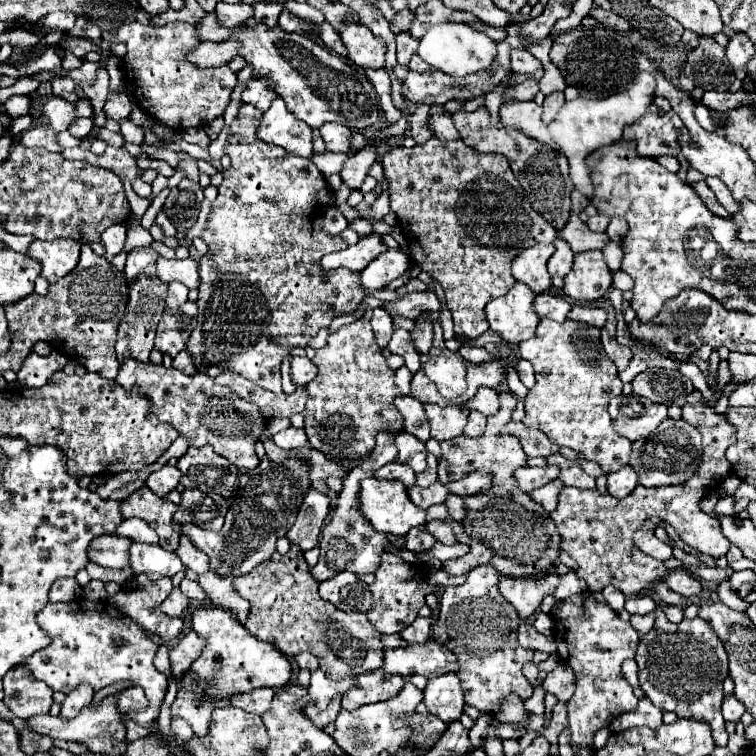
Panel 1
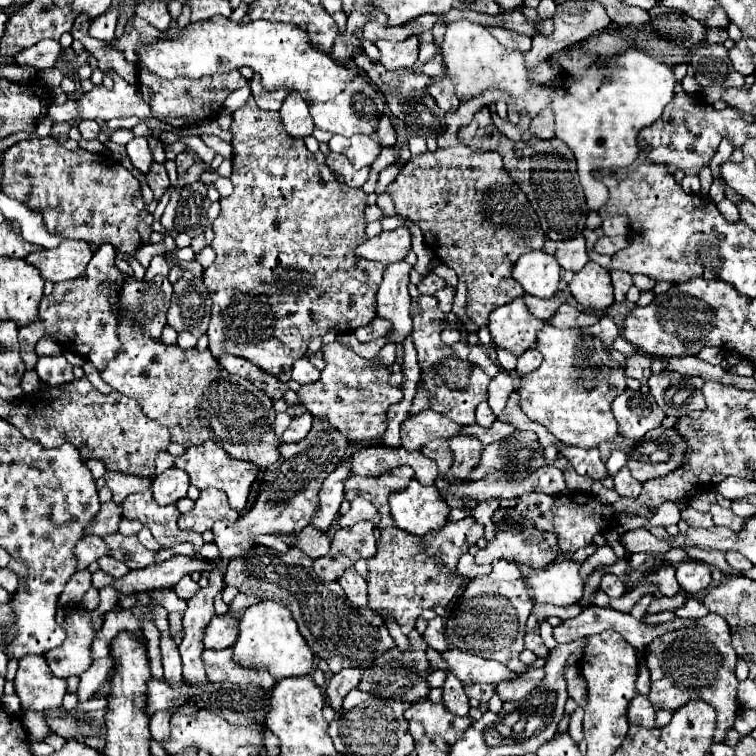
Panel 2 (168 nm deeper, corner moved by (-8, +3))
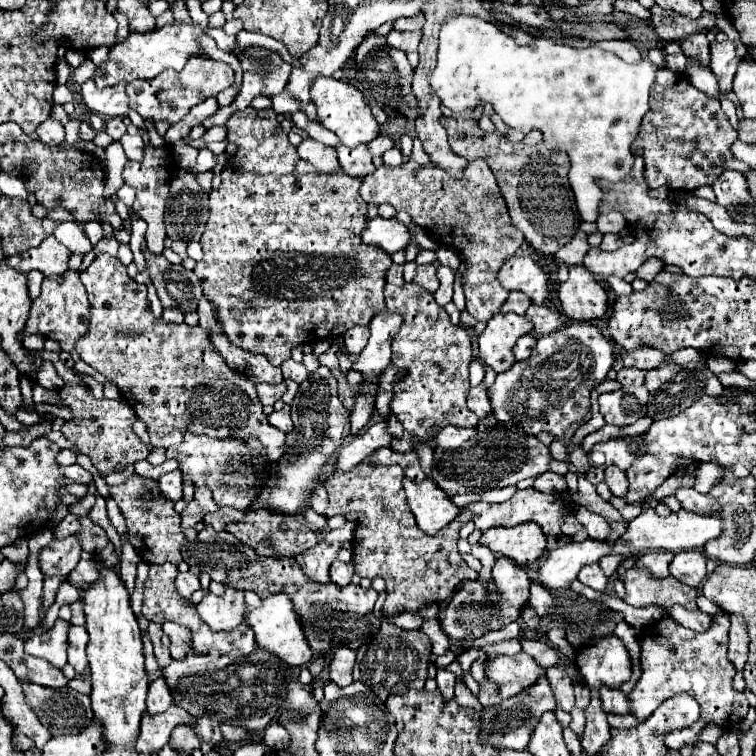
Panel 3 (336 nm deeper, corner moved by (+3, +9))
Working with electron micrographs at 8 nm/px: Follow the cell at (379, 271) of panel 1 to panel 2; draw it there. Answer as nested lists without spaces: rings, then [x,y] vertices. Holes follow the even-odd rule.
[[[405,261],[387,265],[377,291],[377,317],[387,319],[393,325],[387,335],[387,343],[403,343],[411,333],[411,297],[407,293],[409,271],[411,265],[407,265]]]

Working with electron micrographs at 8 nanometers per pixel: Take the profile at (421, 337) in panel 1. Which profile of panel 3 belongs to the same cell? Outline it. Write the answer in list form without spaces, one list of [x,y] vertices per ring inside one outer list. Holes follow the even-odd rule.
[[[386,283],[384,297],[390,311],[398,309],[404,315],[404,323],[392,341],[392,363],[404,371],[406,377],[396,383],[390,403],[392,413],[406,431],[420,439],[432,425],[476,427],[478,419],[466,407],[466,393],[470,391],[468,365],[472,361],[472,343],[466,329],[452,325],[444,307],[434,301],[432,293],[420,289],[416,283],[404,283],[400,287]]]

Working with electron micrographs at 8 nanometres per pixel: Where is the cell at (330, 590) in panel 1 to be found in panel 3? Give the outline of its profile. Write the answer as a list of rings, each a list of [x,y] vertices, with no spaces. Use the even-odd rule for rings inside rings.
[[[334,561],[330,567],[330,579],[338,585],[338,587],[346,587],[352,581],[354,575],[354,567],[352,563],[342,563],[342,561]]]

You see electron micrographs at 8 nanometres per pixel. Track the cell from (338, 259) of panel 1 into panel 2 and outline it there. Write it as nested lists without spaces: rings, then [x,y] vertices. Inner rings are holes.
[[[397,227],[393,231],[381,231],[379,235],[367,239],[357,247],[357,255],[369,261],[381,261],[385,265],[405,259],[411,251],[411,231],[407,227]]]

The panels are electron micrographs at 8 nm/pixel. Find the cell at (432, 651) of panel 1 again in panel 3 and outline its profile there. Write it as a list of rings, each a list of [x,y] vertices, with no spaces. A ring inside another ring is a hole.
[[[520,651],[518,655],[496,655],[488,657],[484,663],[484,675],[500,687],[502,699],[508,699],[520,693],[524,687],[536,683],[536,679],[544,673],[530,655]]]

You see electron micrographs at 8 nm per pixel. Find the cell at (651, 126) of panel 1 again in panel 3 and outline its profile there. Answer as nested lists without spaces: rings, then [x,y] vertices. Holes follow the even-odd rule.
[[[660,67],[650,95],[650,111],[640,125],[642,157],[646,163],[646,183],[650,189],[668,185],[670,189],[692,191],[712,181],[724,171],[724,159],[732,159],[730,147],[738,139],[736,129],[720,109],[720,101],[704,95],[684,75]]]

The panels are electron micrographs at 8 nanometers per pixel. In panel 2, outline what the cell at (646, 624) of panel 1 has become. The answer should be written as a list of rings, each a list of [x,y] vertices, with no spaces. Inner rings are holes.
[[[679,591],[675,597],[655,597],[647,609],[647,613],[661,613],[661,611],[673,611],[677,607],[683,607],[687,601],[687,591]]]

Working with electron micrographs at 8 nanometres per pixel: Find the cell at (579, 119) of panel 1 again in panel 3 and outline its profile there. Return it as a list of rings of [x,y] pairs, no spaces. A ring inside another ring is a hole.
[[[458,15],[458,17],[452,17],[450,21],[446,21],[440,29],[440,37],[438,37],[438,65],[432,73],[432,89],[436,91],[436,95],[442,99],[442,103],[452,109],[454,113],[460,113],[464,109],[470,109],[470,107],[476,107],[480,101],[482,103],[492,103],[494,105],[494,111],[502,117],[502,121],[508,125],[508,127],[514,127],[514,129],[522,129],[524,133],[532,131],[532,129],[540,129],[542,135],[544,135],[544,143],[550,145],[552,149],[562,149],[570,155],[570,161],[572,161],[572,179],[570,179],[570,185],[572,185],[572,191],[574,191],[574,197],[576,197],[576,205],[578,205],[578,211],[580,211],[580,217],[584,221],[596,221],[598,219],[598,203],[602,199],[602,189],[596,185],[596,179],[606,179],[606,181],[620,181],[630,169],[632,169],[632,163],[634,163],[634,157],[630,153],[630,143],[636,139],[638,135],[638,127],[640,127],[640,121],[642,117],[648,113],[648,97],[650,97],[650,89],[654,85],[654,79],[656,79],[656,67],[652,65],[650,59],[642,59],[638,61],[636,65],[630,65],[626,61],[622,61],[618,55],[610,53],[610,51],[602,51],[598,47],[586,47],[586,49],[574,49],[570,45],[564,45],[564,43],[552,43],[548,39],[534,39],[532,45],[516,45],[514,39],[506,33],[502,33],[496,25],[488,23],[488,21],[482,21],[478,17],[468,17],[468,15]]]

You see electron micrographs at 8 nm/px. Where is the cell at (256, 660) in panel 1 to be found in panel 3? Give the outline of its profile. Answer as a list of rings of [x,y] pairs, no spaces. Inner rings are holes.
[[[276,593],[276,595],[262,599],[260,607],[250,609],[244,615],[244,623],[254,631],[258,649],[276,653],[276,657],[280,657],[280,661],[284,661],[286,665],[306,665],[314,657],[314,651],[306,643],[306,637],[302,633],[302,627],[298,623],[298,617],[286,593]]]

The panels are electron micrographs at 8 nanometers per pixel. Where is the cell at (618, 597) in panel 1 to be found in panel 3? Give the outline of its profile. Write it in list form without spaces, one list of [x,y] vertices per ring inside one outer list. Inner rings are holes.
[[[594,563],[594,565],[586,565],[586,567],[580,569],[578,581],[584,583],[584,585],[588,585],[588,587],[592,587],[594,591],[604,591],[606,583],[608,583],[608,577],[600,569],[600,565]]]

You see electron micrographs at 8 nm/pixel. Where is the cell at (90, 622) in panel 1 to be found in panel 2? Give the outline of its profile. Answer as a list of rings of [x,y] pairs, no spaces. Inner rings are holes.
[[[59,607],[57,623],[67,629],[67,639],[63,645],[45,653],[45,659],[55,677],[81,675],[91,665],[91,639],[95,631],[91,627],[91,611]]]

